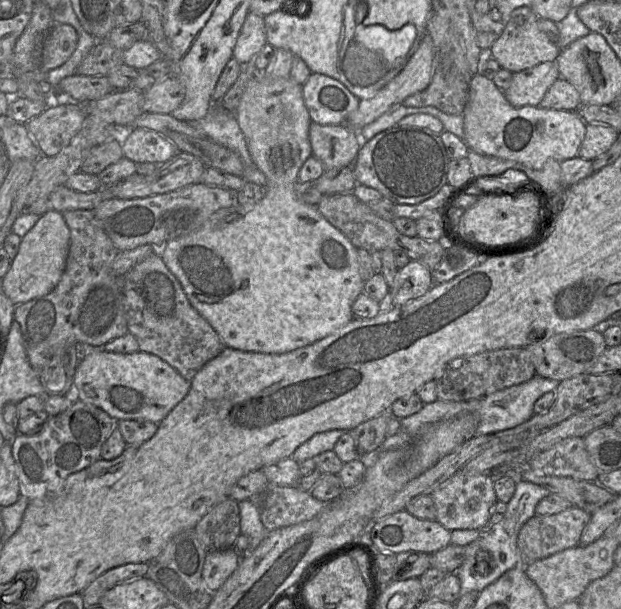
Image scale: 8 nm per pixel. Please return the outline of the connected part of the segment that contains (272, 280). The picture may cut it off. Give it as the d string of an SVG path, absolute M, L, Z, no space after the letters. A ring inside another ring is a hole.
M255 69L235 110L235 117L244 135L254 165L266 178L266 195L251 209L243 209L243 207L235 204L232 207L217 210L198 229L166 242L159 248L159 254L168 269L179 280L192 307L217 332L225 347L245 352L283 354L310 345L349 323L353 319L352 304L358 295L363 292L364 281L359 271L357 249L320 214L317 206L302 202L294 191L302 165L312 156L309 141L311 119L304 104L302 85L296 83L291 77L271 77L266 75L264 70Z

